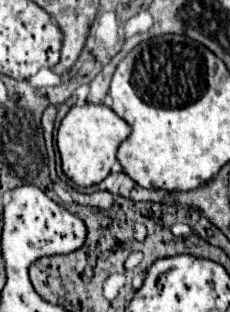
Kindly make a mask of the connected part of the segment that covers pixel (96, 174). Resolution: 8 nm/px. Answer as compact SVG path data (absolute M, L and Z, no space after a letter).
M74 104L64 116L56 136L64 174L84 188L102 182L110 174L110 168L116 162L116 150L120 142L130 136L130 130L132 128L106 104Z

